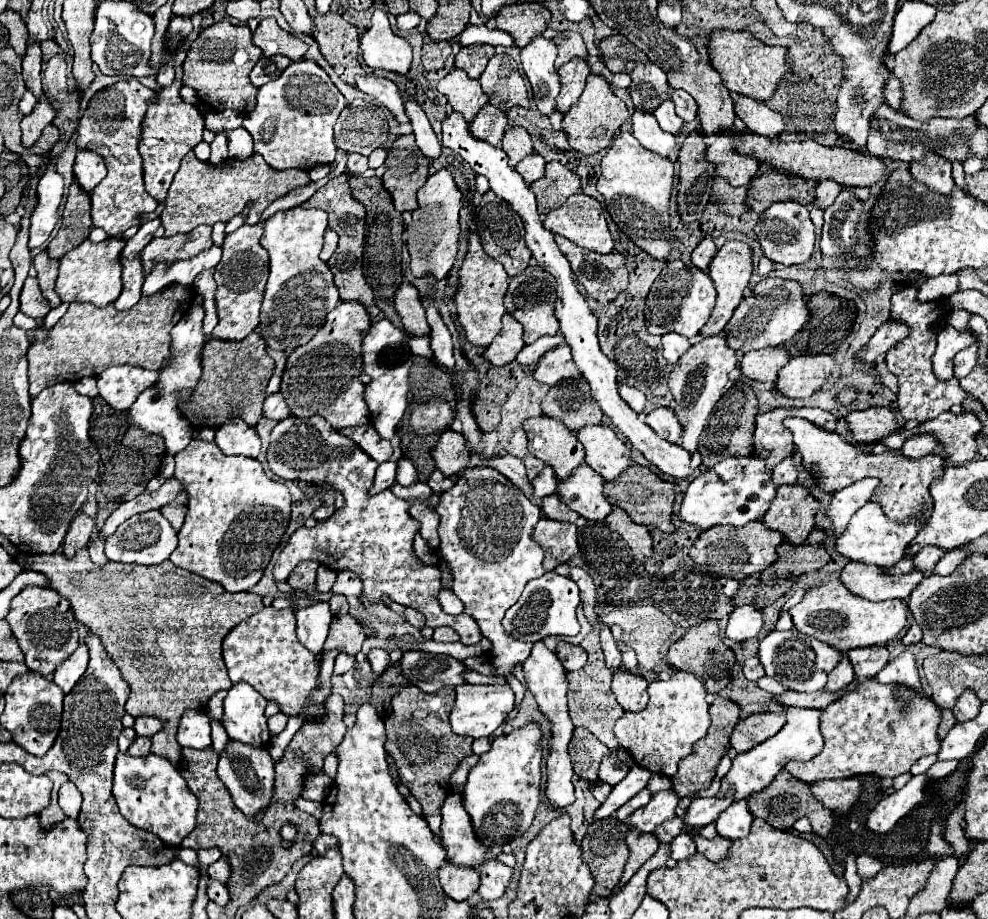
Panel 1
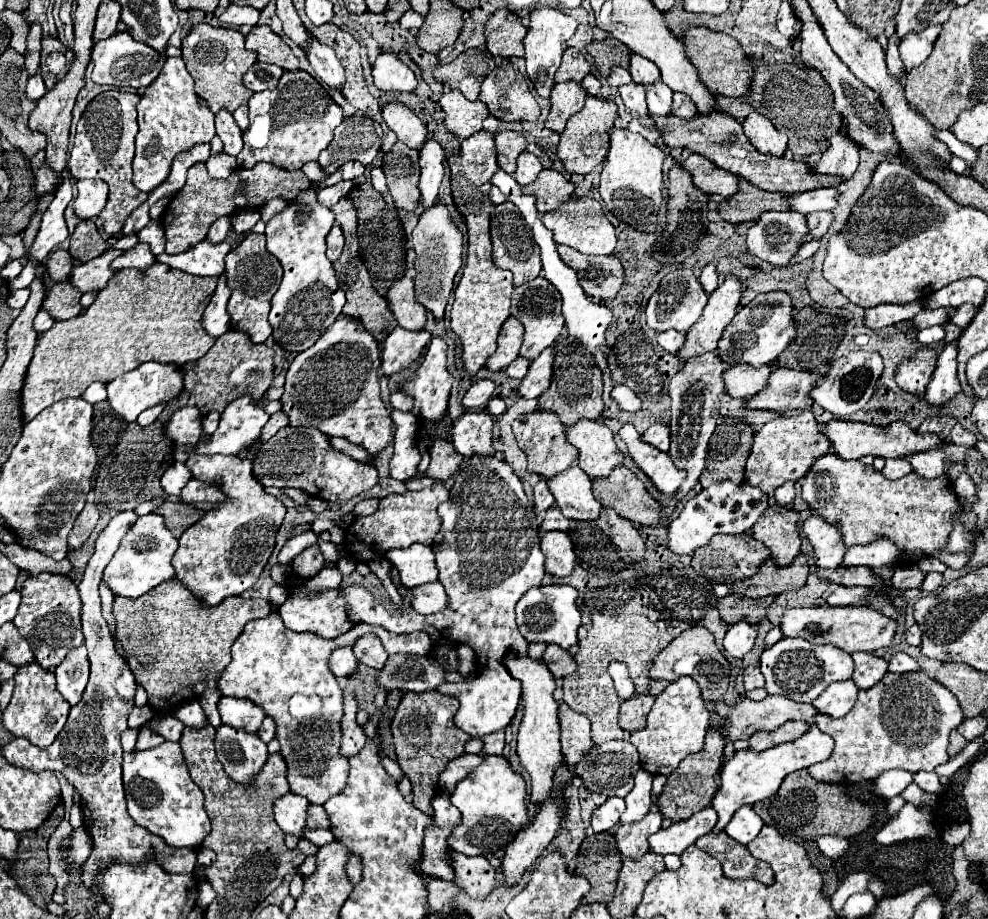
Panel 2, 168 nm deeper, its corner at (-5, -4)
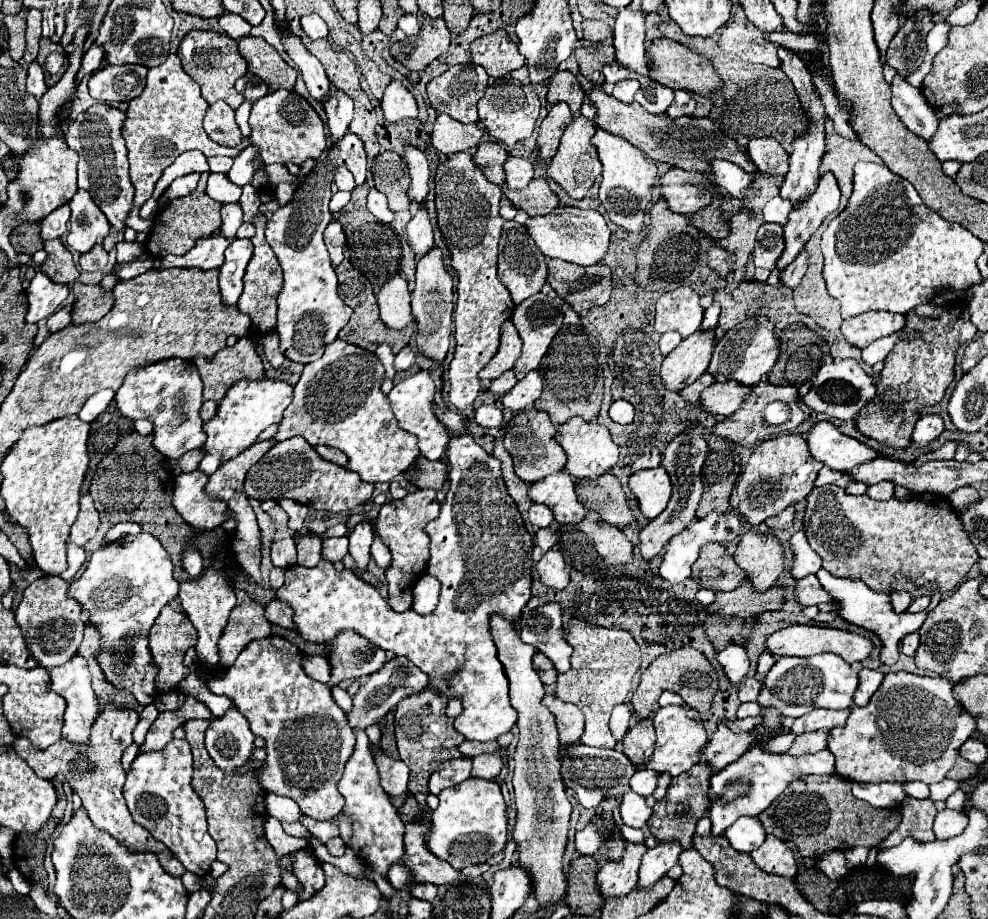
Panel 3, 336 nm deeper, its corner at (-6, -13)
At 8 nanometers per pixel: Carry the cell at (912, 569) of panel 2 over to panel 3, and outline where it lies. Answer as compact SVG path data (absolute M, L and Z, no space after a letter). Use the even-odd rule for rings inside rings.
M896 591L896 593L890 593L890 599L892 599L892 609L894 609L896 613L906 611L906 609L908 609L908 605L912 603L910 593L906 593L906 591Z

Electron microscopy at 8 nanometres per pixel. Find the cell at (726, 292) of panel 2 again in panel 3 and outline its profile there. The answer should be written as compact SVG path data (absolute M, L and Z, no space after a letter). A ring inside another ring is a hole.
M696 331L686 337L674 351L670 351L660 367L662 383L668 391L680 391L686 385L694 383L700 377L714 351L714 333L712 331Z

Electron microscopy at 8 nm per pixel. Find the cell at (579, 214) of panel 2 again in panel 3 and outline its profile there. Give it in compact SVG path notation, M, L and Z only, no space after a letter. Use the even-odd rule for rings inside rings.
M556 207L546 217L530 217L526 221L526 229L534 239L536 247L552 259L564 259L574 265L594 265L602 261L608 243L610 243L610 229L604 217L598 211L582 211L578 207Z

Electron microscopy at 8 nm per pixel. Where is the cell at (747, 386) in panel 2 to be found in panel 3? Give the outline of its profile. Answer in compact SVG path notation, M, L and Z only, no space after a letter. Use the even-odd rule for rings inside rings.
M736 381L726 383L712 383L706 387L700 395L700 407L702 411L714 415L714 417L728 417L732 415L748 395L750 387L744 387Z

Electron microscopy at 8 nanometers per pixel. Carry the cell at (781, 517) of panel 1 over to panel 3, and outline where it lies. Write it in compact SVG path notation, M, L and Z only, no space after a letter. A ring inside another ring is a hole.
M746 531L740 537L734 559L756 591L770 589L784 569L784 555L778 539L756 531Z

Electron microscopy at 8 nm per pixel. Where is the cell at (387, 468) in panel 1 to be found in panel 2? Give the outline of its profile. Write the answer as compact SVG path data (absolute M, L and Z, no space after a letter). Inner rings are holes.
M365 498L365 500L361 500L357 506L355 506L355 514L357 516L367 516L367 514L373 514L375 510L377 510L377 506L379 506L379 498Z

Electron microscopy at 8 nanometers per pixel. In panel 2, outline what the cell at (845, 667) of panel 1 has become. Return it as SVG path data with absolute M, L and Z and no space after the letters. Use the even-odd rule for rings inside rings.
M853 680L835 682L835 684L827 686L827 690L823 694L819 694L811 704L823 714L841 718L853 708L857 694L859 694L859 688L855 686Z

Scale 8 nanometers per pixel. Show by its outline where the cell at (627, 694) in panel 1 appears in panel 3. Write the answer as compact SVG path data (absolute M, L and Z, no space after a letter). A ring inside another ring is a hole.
M644 719L640 723L634 723L628 731L628 735L622 741L622 753L632 759L632 763L642 765L648 763L654 751L654 727L652 719Z

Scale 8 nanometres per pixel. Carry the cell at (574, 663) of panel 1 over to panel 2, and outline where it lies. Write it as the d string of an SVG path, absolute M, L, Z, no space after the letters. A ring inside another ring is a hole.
M555 644L547 646L547 650L543 654L543 662L547 664L549 672L555 678L565 678L577 670L575 658L567 650L563 650L561 646L555 646Z

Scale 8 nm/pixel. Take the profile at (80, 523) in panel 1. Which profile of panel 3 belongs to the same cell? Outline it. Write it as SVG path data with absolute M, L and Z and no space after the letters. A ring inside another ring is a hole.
M82 495L80 497L78 519L70 529L70 541L76 543L76 545L86 545L86 541L94 537L98 525L100 525L100 519L98 519L98 511L96 511L96 507L92 503L92 497Z

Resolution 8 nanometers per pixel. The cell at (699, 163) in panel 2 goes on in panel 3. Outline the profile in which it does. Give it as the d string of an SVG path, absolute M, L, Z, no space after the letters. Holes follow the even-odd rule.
M670 169L664 173L658 181L660 185L660 195L668 203L670 211L676 211L680 215L692 215L694 211L706 207L712 201L712 193L708 191L710 187L710 177L706 173L694 173L694 171L684 171L684 169Z

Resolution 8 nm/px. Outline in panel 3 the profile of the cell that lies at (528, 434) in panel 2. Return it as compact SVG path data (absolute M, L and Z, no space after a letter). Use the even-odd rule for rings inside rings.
M526 409L516 413L508 425L508 431L504 433L504 449L514 459L516 475L526 483L534 483L552 473L558 473L566 465L566 453L554 439L554 425L546 411Z

